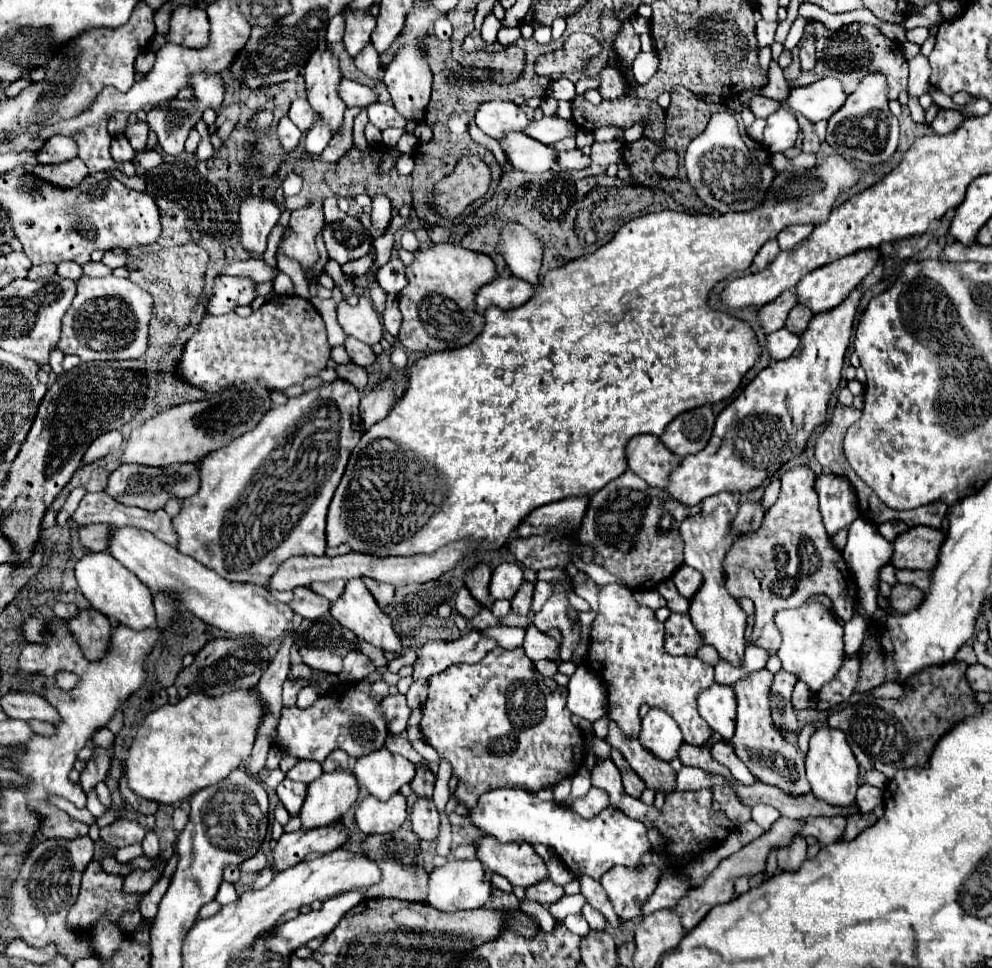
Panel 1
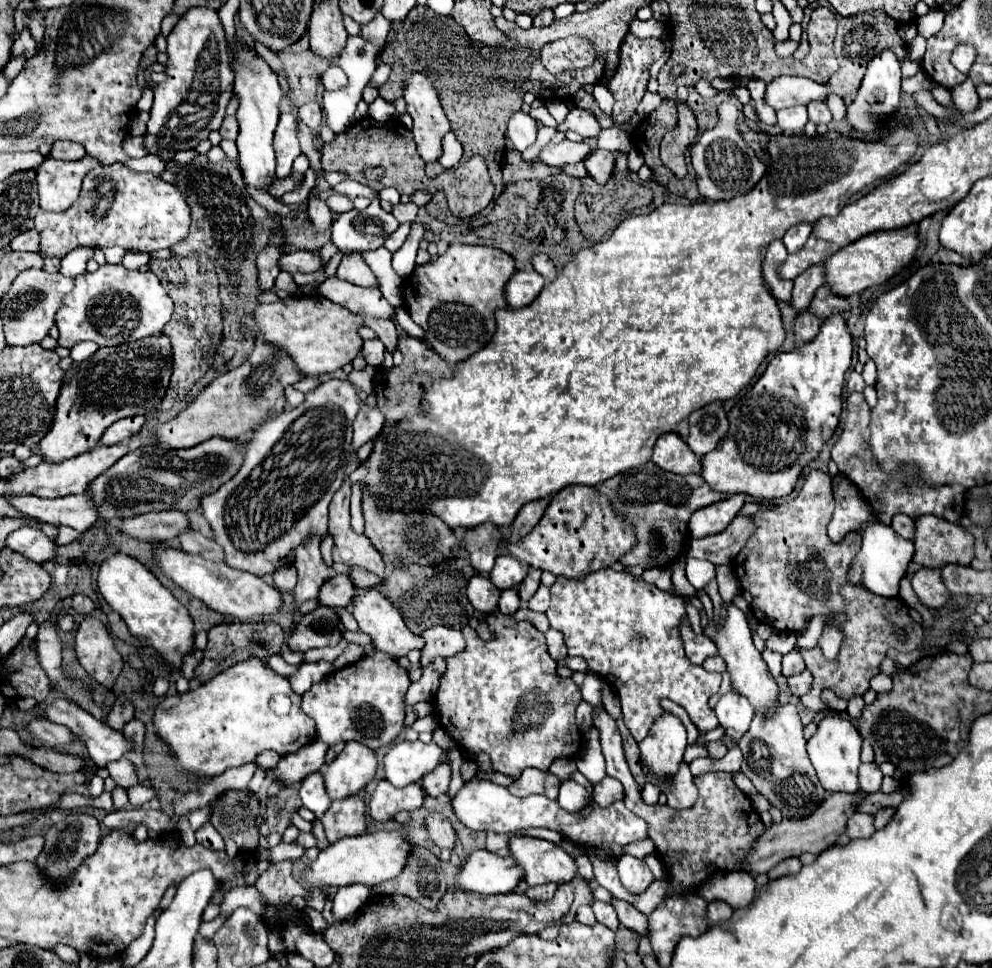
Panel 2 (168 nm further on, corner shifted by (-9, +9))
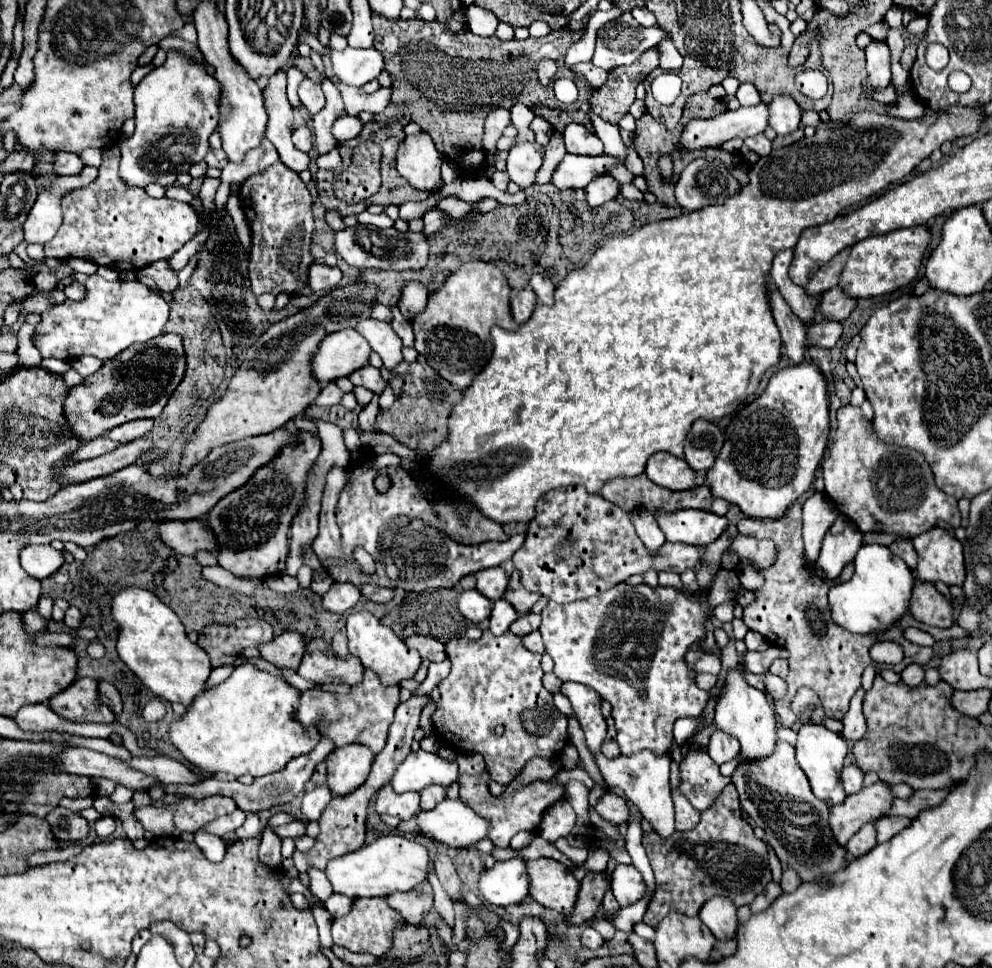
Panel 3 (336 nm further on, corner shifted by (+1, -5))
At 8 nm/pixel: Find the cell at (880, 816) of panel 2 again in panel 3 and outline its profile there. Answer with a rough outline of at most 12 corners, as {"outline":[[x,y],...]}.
{"outline":[[883,815],[875,821],[877,843],[889,841],[911,819]]}

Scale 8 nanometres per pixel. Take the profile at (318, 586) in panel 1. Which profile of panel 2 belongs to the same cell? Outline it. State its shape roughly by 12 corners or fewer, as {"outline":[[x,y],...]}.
{"outline":[[353,567],[351,575],[357,589],[373,589],[385,583],[363,567]]}

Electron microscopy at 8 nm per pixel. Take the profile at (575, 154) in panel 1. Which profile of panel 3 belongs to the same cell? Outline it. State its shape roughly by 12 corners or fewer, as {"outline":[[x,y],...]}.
{"outline":[[599,175],[585,187],[587,203],[599,207],[619,195],[611,175]]}

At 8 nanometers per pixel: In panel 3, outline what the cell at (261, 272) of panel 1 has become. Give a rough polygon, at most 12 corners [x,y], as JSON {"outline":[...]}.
{"outline":[[321,263],[309,267],[307,283],[317,293],[341,281],[339,267]]}

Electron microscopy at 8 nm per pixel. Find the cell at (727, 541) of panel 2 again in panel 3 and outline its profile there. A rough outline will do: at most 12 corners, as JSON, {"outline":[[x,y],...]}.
{"outline":[[585,487],[537,501],[513,555],[555,603],[635,573],[695,571],[703,547],[649,553],[629,515]]}

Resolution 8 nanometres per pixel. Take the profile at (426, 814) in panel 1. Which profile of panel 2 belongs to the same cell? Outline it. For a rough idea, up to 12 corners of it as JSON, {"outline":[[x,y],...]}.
{"outline":[[441,813],[427,817],[431,841],[441,849],[455,847],[455,831]]}

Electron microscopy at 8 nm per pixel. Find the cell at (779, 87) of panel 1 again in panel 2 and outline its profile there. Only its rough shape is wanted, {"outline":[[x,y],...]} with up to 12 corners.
{"outline":[[791,39],[775,43],[780,58],[792,56],[798,43]]}

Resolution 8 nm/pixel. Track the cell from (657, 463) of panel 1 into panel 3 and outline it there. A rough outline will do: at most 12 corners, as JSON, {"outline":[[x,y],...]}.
{"outline":[[655,453],[645,467],[653,483],[683,491],[703,485],[685,459]]}

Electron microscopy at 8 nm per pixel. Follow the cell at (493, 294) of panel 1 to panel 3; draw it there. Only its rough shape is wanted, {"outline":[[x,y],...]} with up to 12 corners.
{"outline":[[531,287],[511,295],[511,313],[517,323],[531,317],[537,295]]}

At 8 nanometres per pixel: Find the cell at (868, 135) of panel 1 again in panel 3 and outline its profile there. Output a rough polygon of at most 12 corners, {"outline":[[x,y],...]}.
{"outline":[[885,41],[865,47],[867,77],[861,97],[885,89],[891,81],[889,47]]}

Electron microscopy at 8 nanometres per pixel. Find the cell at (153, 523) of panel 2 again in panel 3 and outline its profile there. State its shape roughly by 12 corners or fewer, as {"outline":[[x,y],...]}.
{"outline":[[165,521],[161,541],[179,555],[215,551],[203,521]]}

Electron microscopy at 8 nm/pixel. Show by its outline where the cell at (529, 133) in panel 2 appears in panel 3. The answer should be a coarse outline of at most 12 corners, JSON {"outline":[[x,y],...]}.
{"outline":[[529,141],[513,145],[507,157],[511,181],[535,183],[543,157]]}

